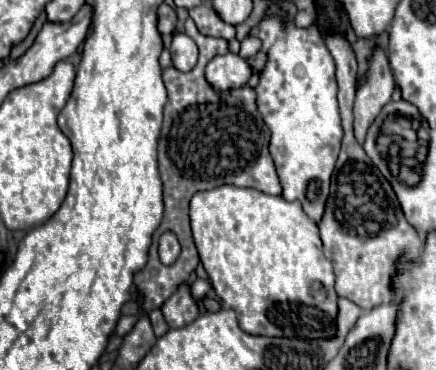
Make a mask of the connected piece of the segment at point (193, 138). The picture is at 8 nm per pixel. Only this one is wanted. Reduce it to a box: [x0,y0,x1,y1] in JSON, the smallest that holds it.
[135,18,281,312]

